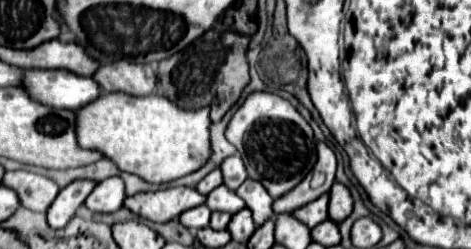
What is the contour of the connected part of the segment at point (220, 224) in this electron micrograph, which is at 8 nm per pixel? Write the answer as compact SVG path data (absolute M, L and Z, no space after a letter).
M212 212L212 218L210 218L210 228L212 230L226 230L228 222L230 222L230 214L226 212Z

